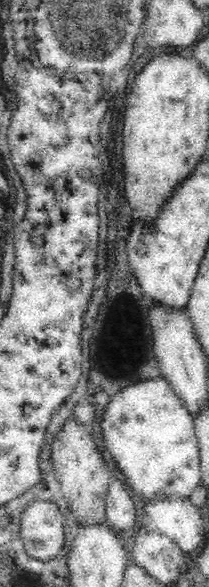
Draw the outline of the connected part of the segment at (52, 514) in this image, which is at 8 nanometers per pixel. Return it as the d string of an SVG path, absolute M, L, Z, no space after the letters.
M35 498L23 508L20 517L20 536L27 554L40 561L55 558L64 546L65 537L64 516L60 512L60 507L53 500Z

